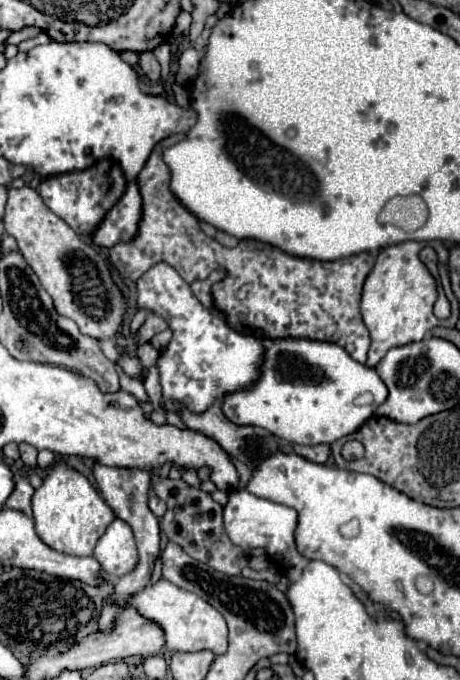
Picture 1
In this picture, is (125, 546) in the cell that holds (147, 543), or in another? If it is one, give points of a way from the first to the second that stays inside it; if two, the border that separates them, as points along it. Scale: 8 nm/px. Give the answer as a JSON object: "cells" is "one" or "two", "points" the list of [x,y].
{"cells":"two","points":[[114,580],[129,574],[129,571],[132,571],[133,567],[136,567],[137,564],[137,544],[134,533],[126,522],[117,517]]}

